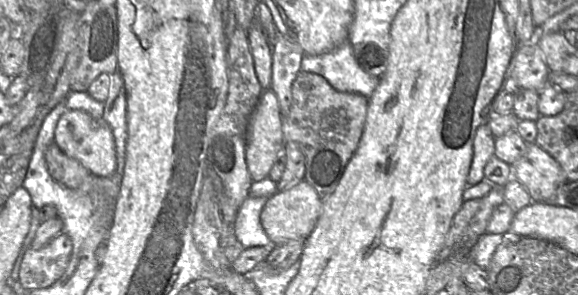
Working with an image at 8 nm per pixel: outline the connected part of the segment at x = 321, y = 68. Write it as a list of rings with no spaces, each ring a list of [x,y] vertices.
[[[349,40],[329,52],[304,55],[301,71],[322,76],[337,91],[358,93],[366,98],[380,81],[380,77],[368,74],[359,66]]]

